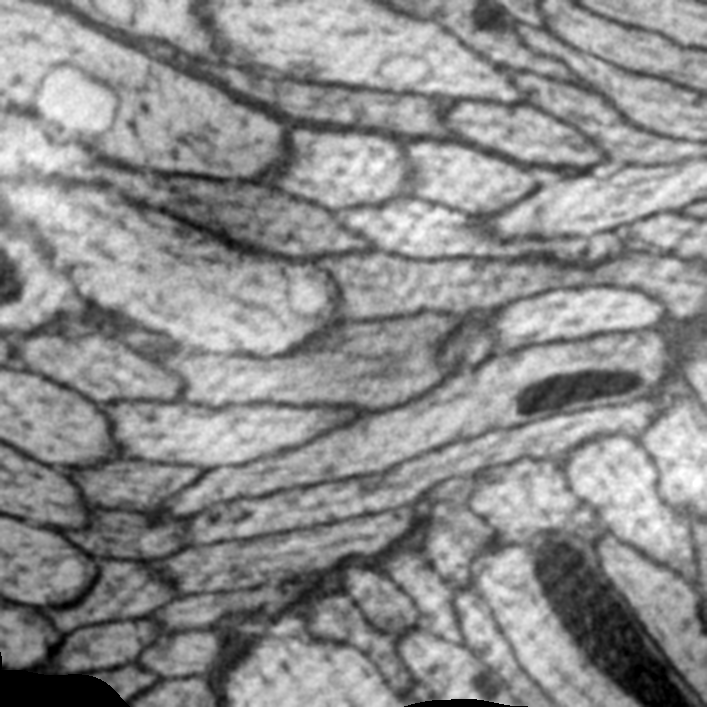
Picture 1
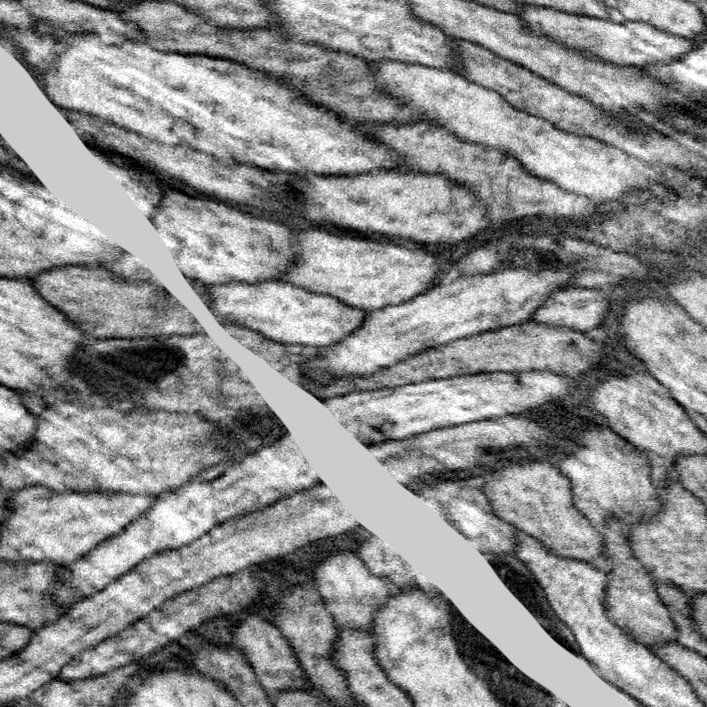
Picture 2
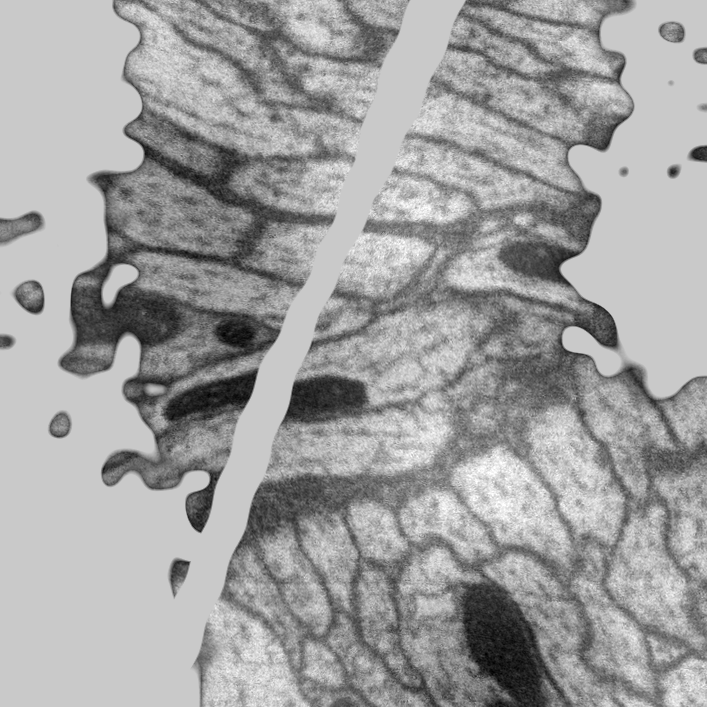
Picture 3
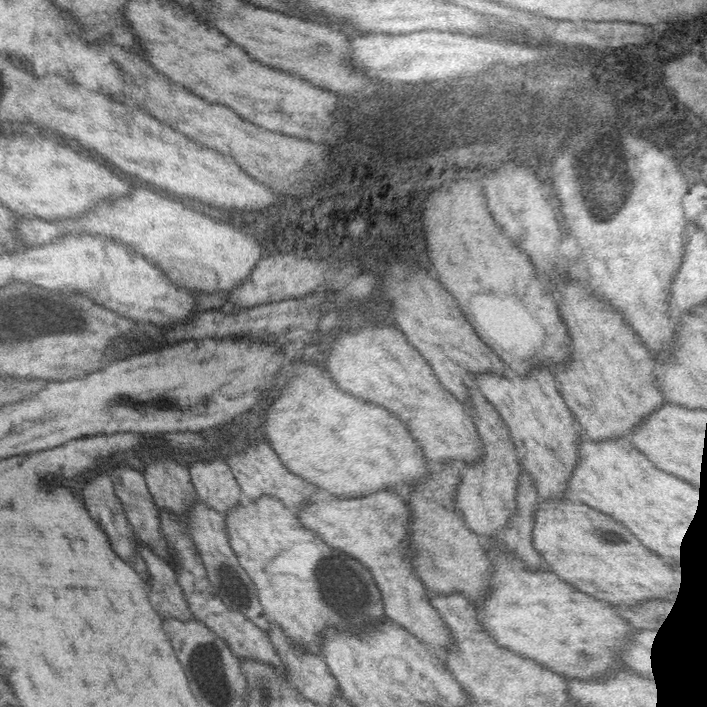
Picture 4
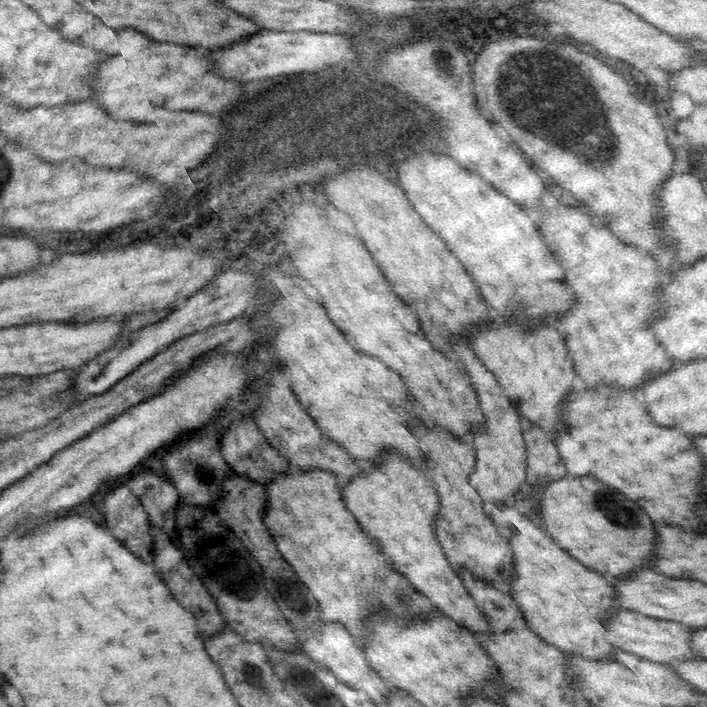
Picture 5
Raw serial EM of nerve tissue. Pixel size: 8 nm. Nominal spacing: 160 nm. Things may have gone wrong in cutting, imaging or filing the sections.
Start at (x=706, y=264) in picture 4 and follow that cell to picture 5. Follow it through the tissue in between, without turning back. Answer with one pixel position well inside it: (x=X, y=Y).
(x=687, y=219)

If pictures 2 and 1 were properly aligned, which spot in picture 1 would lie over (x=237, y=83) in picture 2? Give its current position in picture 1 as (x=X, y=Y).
(x=286, y=12)

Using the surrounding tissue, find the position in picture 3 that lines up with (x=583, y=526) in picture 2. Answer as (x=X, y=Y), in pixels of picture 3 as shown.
(x=589, y=583)

